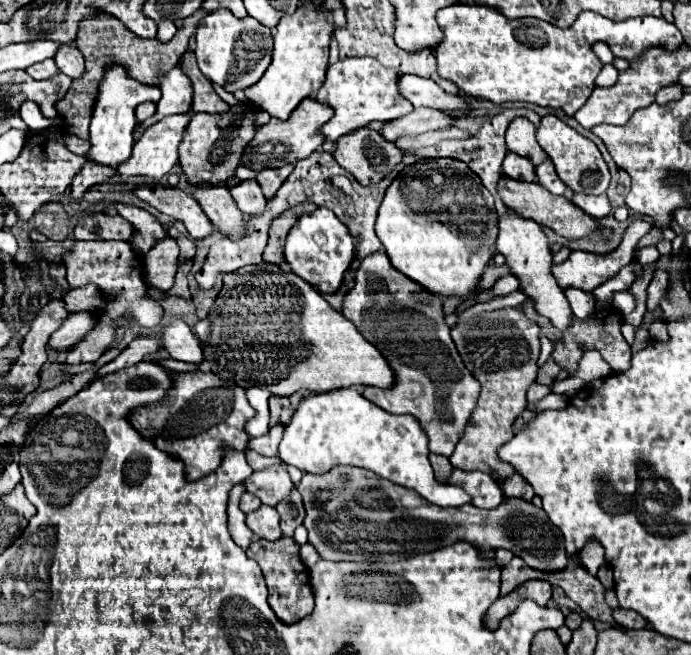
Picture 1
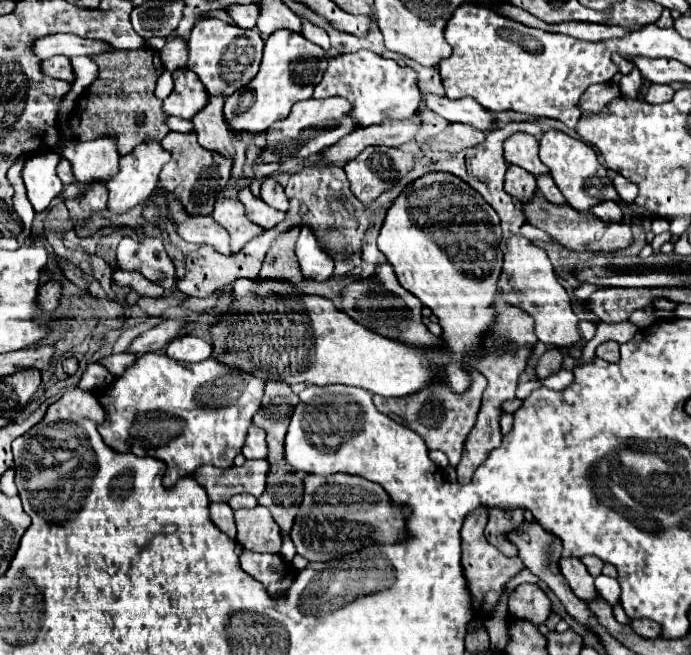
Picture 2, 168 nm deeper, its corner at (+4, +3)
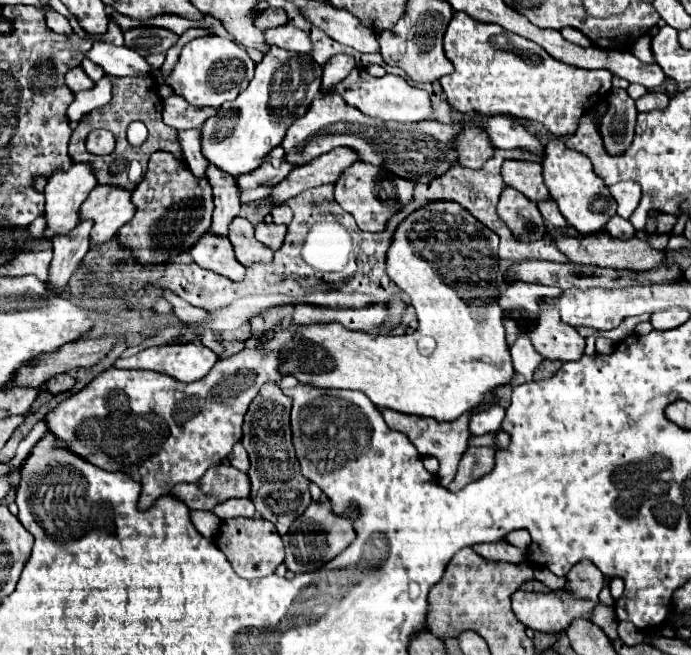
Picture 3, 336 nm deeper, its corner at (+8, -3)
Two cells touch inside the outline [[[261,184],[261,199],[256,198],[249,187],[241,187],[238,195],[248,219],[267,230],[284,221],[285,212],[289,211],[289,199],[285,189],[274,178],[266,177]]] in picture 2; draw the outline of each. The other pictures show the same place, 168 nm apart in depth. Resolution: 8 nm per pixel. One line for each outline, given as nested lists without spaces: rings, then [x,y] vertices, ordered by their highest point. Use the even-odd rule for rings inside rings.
[[[266,177],[261,183],[261,200],[281,212],[289,211],[289,199],[285,195],[285,189],[272,177]]]
[[[241,187],[238,195],[241,203],[244,204],[248,219],[262,229],[275,228],[276,225],[284,221],[286,217],[285,212],[278,211],[264,204],[264,201],[256,198],[255,195],[250,192],[249,187]]]

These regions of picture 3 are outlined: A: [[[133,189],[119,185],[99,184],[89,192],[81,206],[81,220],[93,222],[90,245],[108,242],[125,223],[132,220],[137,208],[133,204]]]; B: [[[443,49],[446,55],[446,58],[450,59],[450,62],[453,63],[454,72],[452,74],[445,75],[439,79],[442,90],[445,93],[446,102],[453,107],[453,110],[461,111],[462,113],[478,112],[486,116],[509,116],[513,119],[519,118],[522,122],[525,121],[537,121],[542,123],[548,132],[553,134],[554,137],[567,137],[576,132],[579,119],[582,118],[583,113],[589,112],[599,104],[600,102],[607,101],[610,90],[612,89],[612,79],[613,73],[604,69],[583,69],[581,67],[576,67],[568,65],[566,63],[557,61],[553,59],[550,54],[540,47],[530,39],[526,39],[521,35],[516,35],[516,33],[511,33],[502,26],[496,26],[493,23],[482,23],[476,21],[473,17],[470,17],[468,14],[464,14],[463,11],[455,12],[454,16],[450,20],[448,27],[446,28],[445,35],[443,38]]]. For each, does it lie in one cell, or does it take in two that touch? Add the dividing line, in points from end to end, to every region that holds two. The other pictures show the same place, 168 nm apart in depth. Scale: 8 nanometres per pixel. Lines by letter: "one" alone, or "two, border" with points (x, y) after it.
A: one
B: one

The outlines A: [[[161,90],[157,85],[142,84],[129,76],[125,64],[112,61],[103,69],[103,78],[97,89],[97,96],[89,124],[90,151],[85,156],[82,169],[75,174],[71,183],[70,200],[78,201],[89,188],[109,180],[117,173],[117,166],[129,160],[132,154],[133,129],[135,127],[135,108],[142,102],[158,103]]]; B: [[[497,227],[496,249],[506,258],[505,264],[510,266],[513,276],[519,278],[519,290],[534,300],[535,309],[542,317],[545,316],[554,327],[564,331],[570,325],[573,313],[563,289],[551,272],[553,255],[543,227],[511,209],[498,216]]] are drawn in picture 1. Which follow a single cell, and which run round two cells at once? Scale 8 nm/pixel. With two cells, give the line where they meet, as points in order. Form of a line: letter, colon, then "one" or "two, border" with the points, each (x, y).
A: two, border (85, 159), (101, 163), (116, 167)
B: one

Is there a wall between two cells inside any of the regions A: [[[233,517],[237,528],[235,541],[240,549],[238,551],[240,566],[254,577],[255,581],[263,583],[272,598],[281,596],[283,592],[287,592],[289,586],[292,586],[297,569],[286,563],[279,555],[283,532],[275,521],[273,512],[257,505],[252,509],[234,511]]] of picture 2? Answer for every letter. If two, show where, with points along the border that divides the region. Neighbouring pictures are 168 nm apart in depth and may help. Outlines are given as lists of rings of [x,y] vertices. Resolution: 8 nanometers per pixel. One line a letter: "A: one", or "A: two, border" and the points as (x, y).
A: two, border (240, 550), (246, 549), (278, 554)

